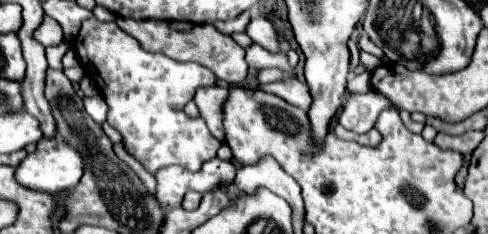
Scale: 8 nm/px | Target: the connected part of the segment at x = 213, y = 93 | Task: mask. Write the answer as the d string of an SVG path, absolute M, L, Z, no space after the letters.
M209 86L199 88L193 99L199 109L200 116L205 118L211 134L213 134L219 142L225 140L221 106L223 106L223 102L225 102L225 98L227 98L228 95L229 91L227 88Z

